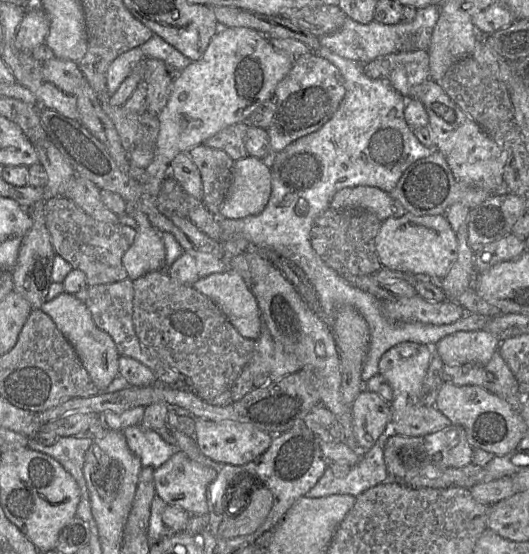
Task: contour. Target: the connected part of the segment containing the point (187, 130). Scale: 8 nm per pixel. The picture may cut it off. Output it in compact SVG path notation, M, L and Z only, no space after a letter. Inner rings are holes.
M219 28L203 56L175 75L168 101L157 117L159 133L153 147L153 160L145 169L145 186L157 194L162 181L169 174L171 161L176 155L187 153L194 146L203 144L230 125L247 122L248 116L258 105L273 100L277 85L287 75L293 62L293 58L276 50L270 44L269 38L253 29Z

